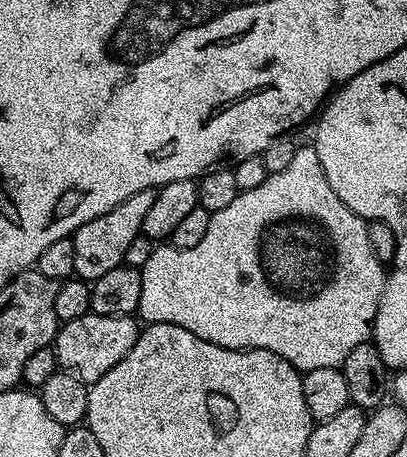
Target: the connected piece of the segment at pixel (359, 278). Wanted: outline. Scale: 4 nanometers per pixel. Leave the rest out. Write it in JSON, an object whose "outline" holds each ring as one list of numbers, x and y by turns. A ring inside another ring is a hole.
{"outline":[[296,146,289,165,285,169,270,172,260,181,256,187,240,190,237,197,225,209,210,212,207,228,203,231,203,236,192,245,188,251,178,251,171,245,159,245,155,252,141,263,143,273,141,283,141,301,139,302,138,318,144,324,148,323,168,323,169,325,181,325,189,329,197,337,209,341,213,345,221,345,229,349,238,351,248,351,249,349,269,349,277,353,277,357,285,357,300,371,312,371,322,367,342,368,345,357,357,349,357,345,368,342,372,338,371,326,377,323,377,316,383,298,385,286,385,267,379,264,379,259,375,256,375,247,371,244,371,235,367,232,368,224,365,220,353,213,333,193,333,185,329,185,329,177,325,177,325,169,321,169,321,157,317,157,314,146]]}

